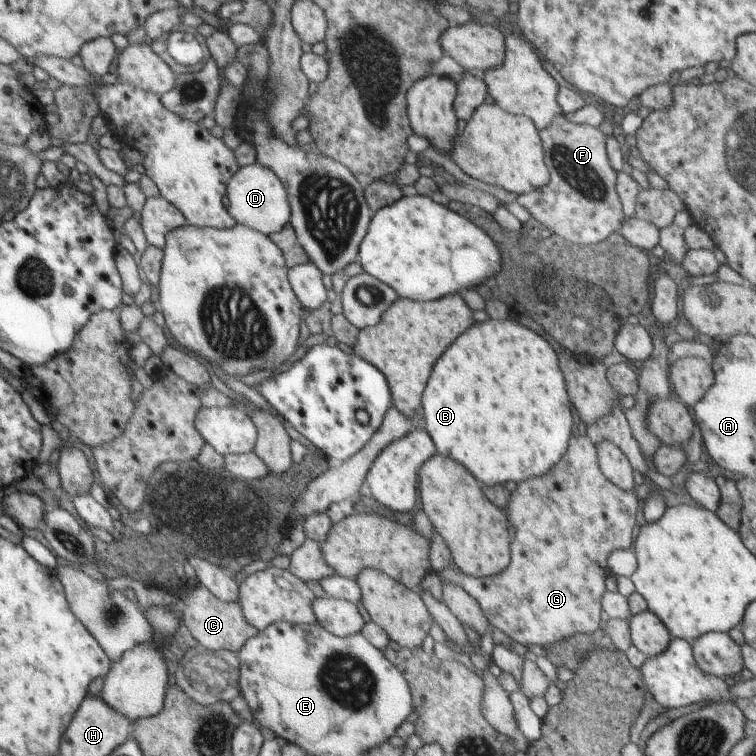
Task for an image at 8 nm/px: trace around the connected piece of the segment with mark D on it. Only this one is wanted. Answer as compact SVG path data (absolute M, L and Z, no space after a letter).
M249 164L238 169L227 184L226 203L228 214L241 224L269 236L280 232L290 220L290 203L288 195L282 182L272 170L260 166L260 164Z

